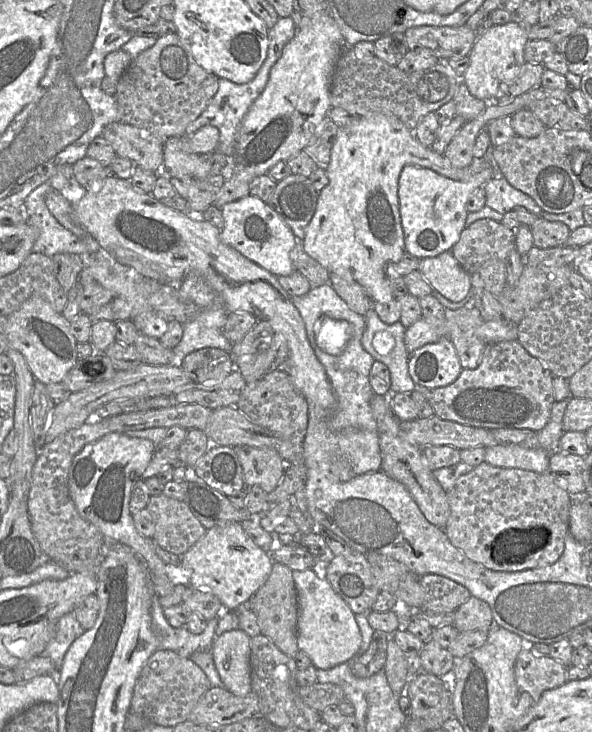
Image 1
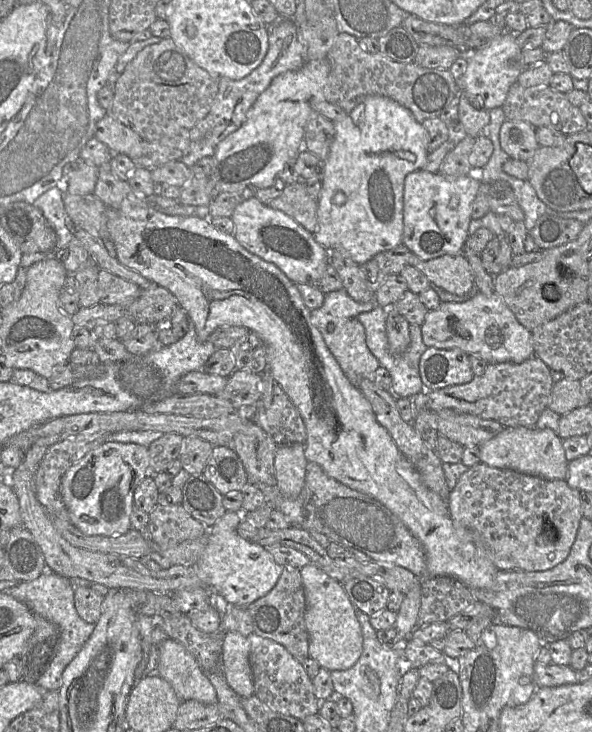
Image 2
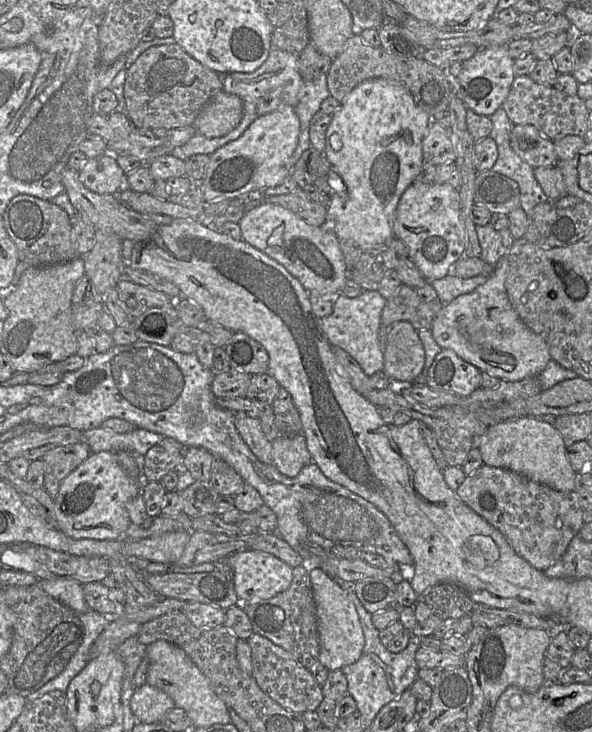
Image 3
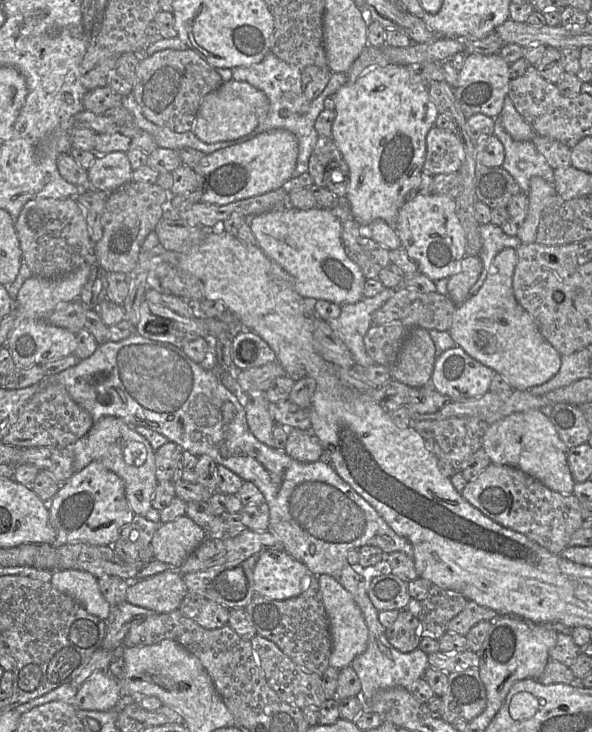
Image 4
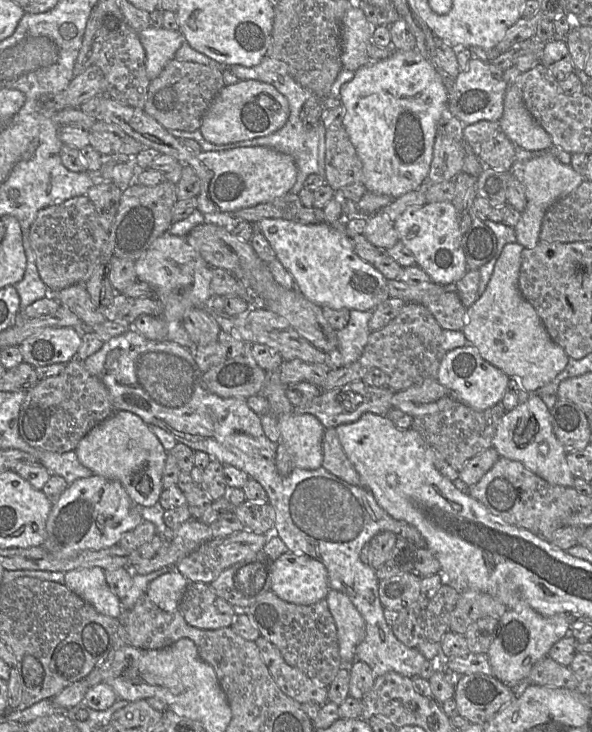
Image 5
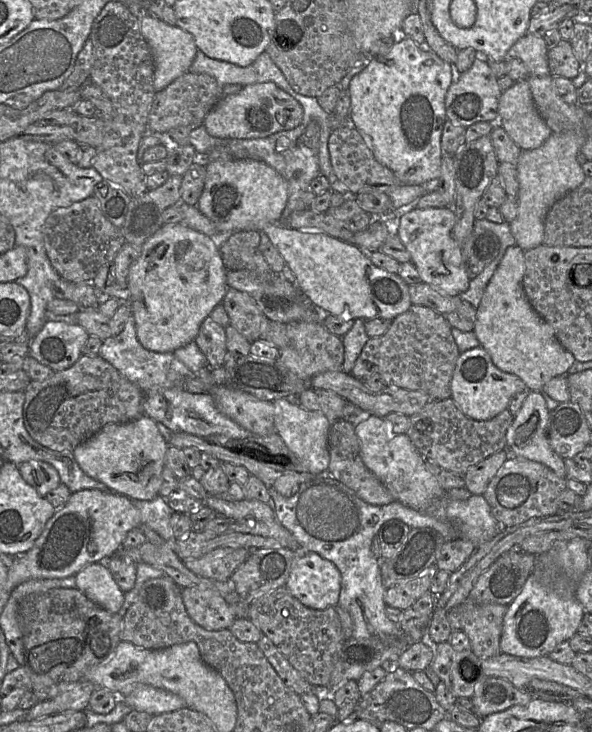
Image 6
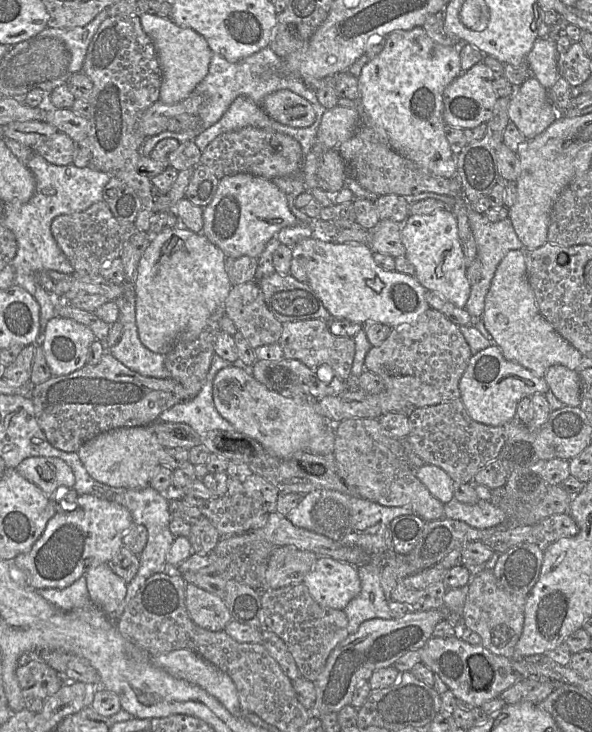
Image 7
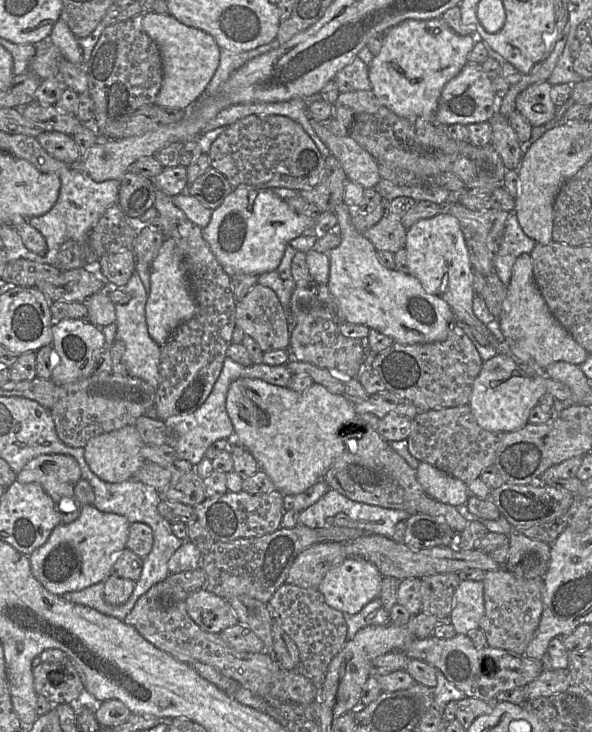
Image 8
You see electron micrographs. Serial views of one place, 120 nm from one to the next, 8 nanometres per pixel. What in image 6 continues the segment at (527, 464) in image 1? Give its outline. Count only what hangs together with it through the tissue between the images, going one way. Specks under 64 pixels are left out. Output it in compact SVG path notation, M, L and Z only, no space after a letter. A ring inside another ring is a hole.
M540 391L529 392L520 411L514 416L514 421L506 434L507 450L514 457L523 457L541 463L555 472L561 478L567 477L564 460L551 448L548 440L550 411Z

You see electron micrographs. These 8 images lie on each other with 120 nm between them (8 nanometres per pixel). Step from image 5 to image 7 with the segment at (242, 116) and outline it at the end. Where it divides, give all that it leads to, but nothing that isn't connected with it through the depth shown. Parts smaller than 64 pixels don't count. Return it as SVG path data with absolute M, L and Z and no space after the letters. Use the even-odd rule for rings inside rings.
M289 90L269 94L261 107L271 119L293 128L307 128L316 119L311 103Z

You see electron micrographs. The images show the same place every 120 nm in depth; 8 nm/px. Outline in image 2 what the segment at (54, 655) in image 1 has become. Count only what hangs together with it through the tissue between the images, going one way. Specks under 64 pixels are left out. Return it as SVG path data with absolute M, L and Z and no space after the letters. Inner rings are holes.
M45 571L37 579L22 581L17 586L3 591L24 603L35 616L41 616L55 623L60 629L60 644L57 654L36 683L45 691L59 691L63 683L62 674L65 668L78 654L95 628L95 624L87 623L77 613L74 602L75 589L76 584L73 584L69 578Z

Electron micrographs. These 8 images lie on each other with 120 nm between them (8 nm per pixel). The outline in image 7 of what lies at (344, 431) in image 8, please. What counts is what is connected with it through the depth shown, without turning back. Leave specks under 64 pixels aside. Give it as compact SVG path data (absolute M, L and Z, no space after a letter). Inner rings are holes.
M229 366L218 371L213 380L213 401L219 414L229 421L237 432L241 432L258 441L270 454L278 458L291 457L297 451L308 452L308 443L321 434L330 421L315 410L315 402L297 403L290 397L269 390L258 382L250 370L238 366Z

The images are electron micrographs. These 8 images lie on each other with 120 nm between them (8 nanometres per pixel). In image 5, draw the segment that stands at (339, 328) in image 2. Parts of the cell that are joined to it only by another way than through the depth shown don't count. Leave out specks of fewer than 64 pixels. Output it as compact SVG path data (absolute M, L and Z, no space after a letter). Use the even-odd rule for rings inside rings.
M350 310L348 324L337 331L341 367L354 363L362 355L371 333L369 321L372 312Z

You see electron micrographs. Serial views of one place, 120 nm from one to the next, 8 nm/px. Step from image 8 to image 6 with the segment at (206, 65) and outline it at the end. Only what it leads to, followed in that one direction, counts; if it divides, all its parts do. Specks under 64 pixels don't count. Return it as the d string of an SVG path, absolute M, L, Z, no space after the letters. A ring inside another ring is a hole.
M148 14L140 19L140 32L152 53L153 86L158 92L189 71L198 48L190 33Z

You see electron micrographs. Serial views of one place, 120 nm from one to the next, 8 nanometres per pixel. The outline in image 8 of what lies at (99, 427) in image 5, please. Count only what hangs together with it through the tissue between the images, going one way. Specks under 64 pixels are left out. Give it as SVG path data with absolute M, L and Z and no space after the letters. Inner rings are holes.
M134 425L93 437L84 447L91 471L108 483L133 479L146 461L141 454L145 443Z

